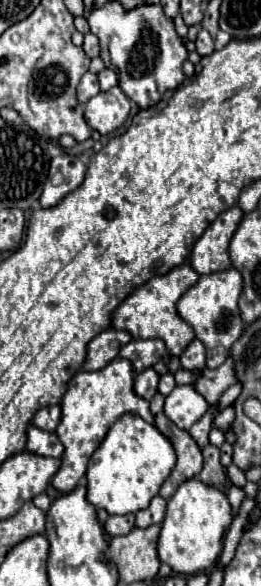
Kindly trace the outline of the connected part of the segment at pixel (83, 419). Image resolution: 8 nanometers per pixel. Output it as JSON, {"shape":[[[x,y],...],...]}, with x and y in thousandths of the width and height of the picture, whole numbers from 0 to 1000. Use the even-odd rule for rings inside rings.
{"shape":[[[471,609],[433,613],[410,626],[379,633],[303,633],[264,650],[264,660],[234,681],[234,718],[211,735],[249,763],[249,773],[234,780],[234,797],[203,814],[211,834],[257,841],[303,828],[310,814],[326,811],[341,780],[356,776],[372,759],[387,759],[402,739],[448,718],[448,712],[464,712],[471,705],[510,705],[533,708],[548,718],[586,722],[571,684],[525,677],[510,654],[517,654],[510,619]]]}

